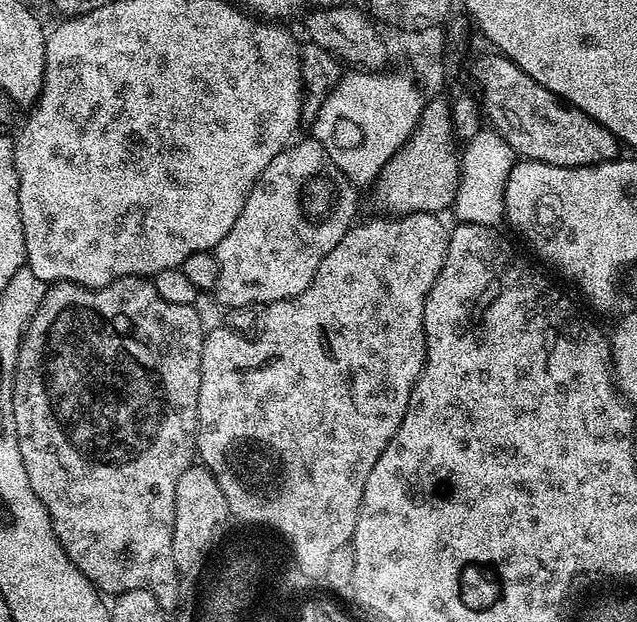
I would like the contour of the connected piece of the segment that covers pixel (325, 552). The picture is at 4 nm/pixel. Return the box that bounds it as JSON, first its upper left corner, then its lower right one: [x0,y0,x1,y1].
[197,213,449,575]

